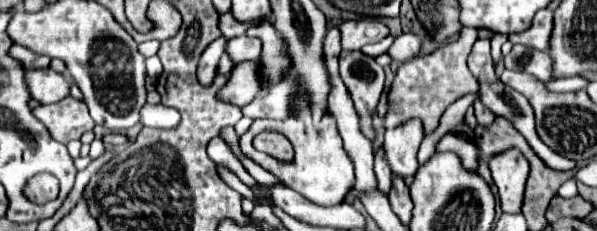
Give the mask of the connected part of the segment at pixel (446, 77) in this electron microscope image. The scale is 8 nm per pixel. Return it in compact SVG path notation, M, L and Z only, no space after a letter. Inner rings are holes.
M464 27L456 41L442 45L432 55L414 57L410 61L402 63L398 67L398 73L388 91L388 113L384 119L384 129L398 127L400 123L406 123L408 119L418 117L418 119L422 119L424 133L432 133L432 131L436 131L436 127L440 123L440 115L450 105L450 99L458 99L466 93L478 91L478 81L472 77L472 73L466 67L466 57L476 39L478 39L476 29ZM426 95L434 95L434 97L426 97Z

